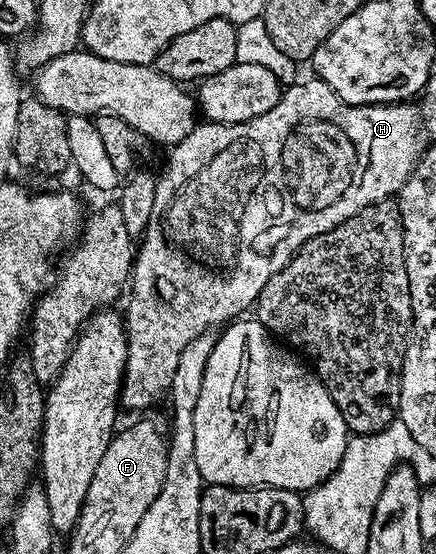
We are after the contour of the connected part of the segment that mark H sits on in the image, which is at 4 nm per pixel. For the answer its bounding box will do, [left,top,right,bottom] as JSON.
[120,78,420,408]

